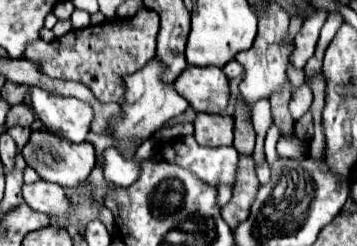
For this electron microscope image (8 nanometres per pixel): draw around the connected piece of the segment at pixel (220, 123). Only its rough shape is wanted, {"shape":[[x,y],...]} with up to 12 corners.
{"shape":[[197,113],[193,137],[233,145],[233,117]]}

